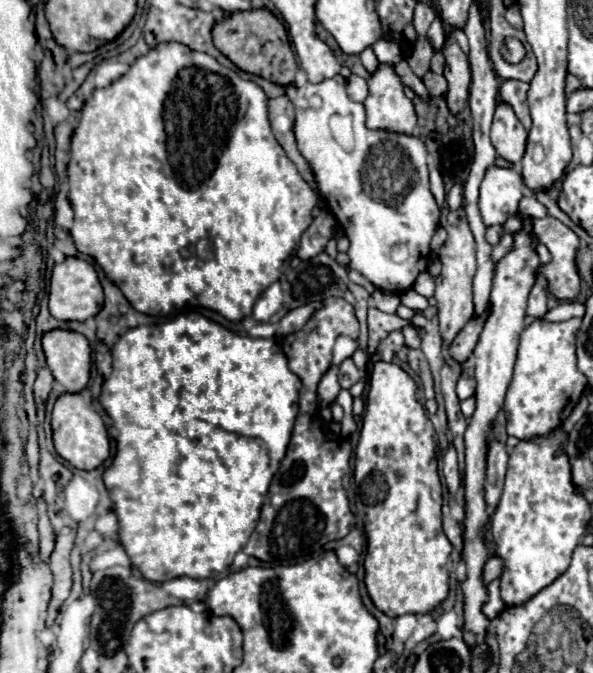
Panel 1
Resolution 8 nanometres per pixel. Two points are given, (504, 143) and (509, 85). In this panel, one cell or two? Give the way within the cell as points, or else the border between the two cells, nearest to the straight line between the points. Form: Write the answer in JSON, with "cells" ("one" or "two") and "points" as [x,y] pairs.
{"cells":"two","points":[[499,103],[511,106],[516,118],[518,118],[527,131]]}

